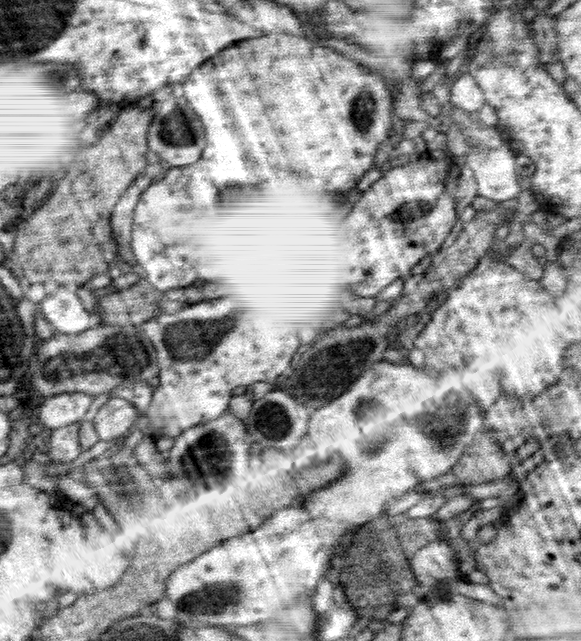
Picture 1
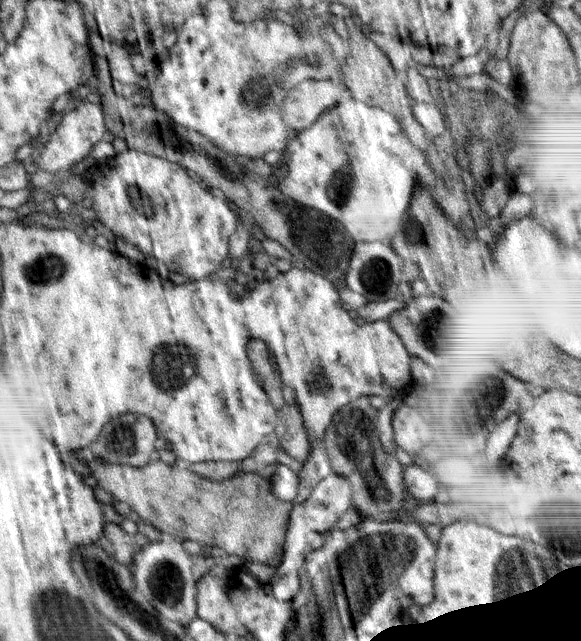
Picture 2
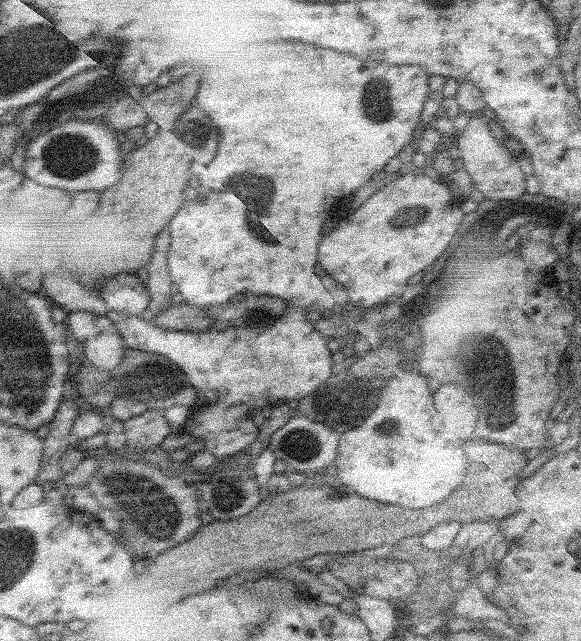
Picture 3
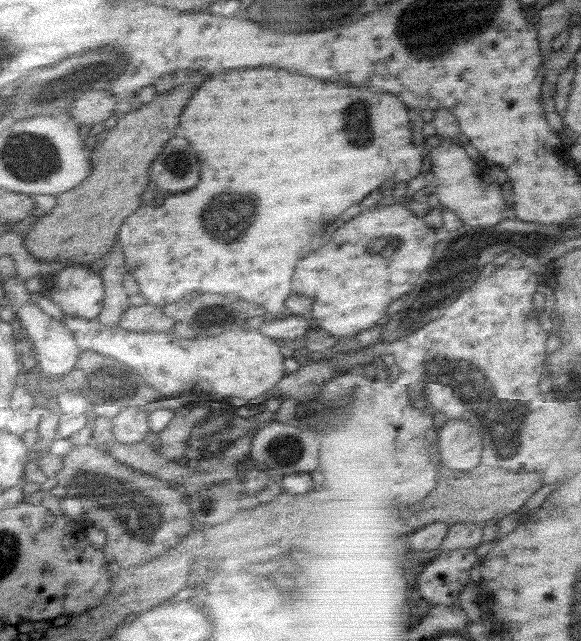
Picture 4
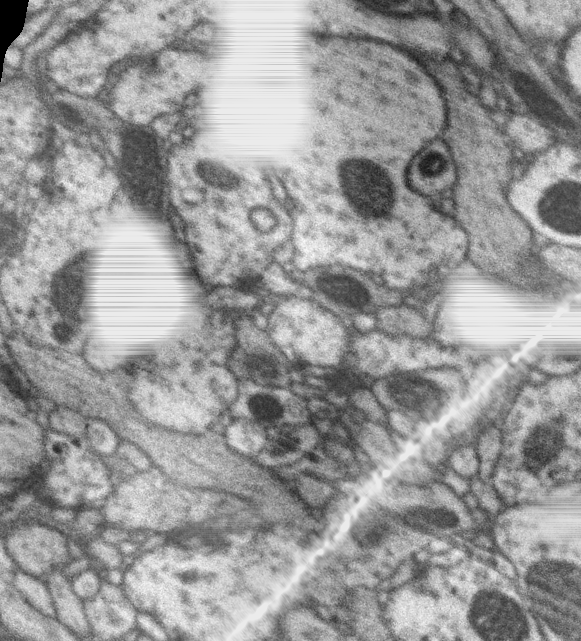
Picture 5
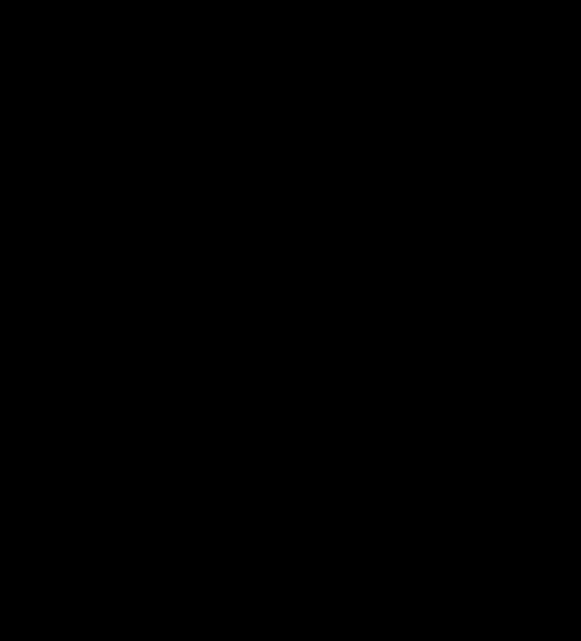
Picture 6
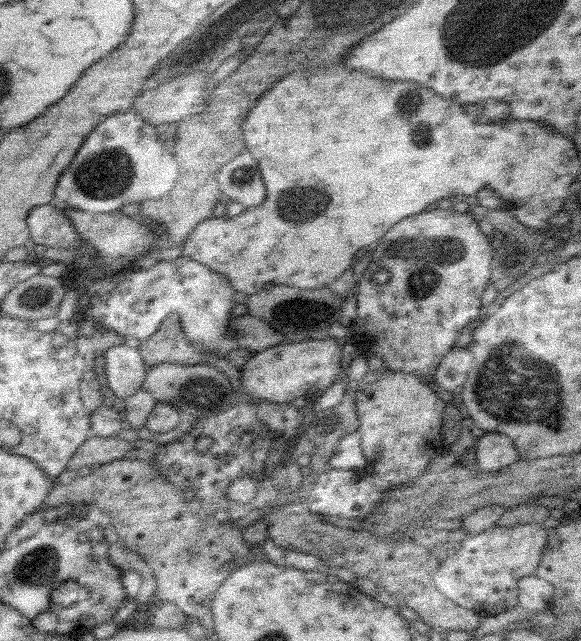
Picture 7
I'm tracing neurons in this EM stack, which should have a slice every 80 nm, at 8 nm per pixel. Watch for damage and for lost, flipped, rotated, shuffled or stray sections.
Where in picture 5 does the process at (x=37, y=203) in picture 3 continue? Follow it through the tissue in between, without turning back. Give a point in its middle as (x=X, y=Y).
(x=574, y=263)

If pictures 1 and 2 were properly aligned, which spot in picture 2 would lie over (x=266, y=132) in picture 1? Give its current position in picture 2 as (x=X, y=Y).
(x=99, y=360)

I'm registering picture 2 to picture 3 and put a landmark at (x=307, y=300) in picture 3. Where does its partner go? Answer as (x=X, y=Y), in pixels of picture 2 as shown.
(x=235, y=308)

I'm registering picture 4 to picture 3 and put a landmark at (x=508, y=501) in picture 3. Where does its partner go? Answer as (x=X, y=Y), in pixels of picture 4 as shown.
(x=490, y=507)

